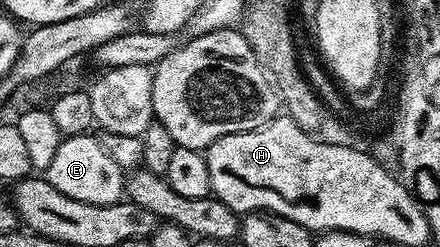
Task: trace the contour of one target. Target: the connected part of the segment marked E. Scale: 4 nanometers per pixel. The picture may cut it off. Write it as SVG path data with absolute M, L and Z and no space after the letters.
M93 133L62 138L55 158L51 160L51 165L47 165L43 177L51 185L55 185L59 193L67 193L67 197L75 197L75 201L87 201L91 205L122 202L126 181L121 167L111 161L100 138Z

